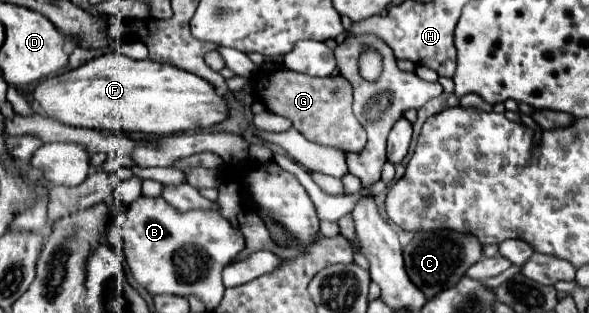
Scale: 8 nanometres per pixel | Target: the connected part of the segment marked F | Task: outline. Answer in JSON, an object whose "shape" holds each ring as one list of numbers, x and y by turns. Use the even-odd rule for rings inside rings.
{"shape":[[119,51,95,57,79,69,41,81,33,97,45,115,65,125,101,129,117,135,175,135,213,127,227,117,227,101,215,93,209,81,151,59,135,61]]}

